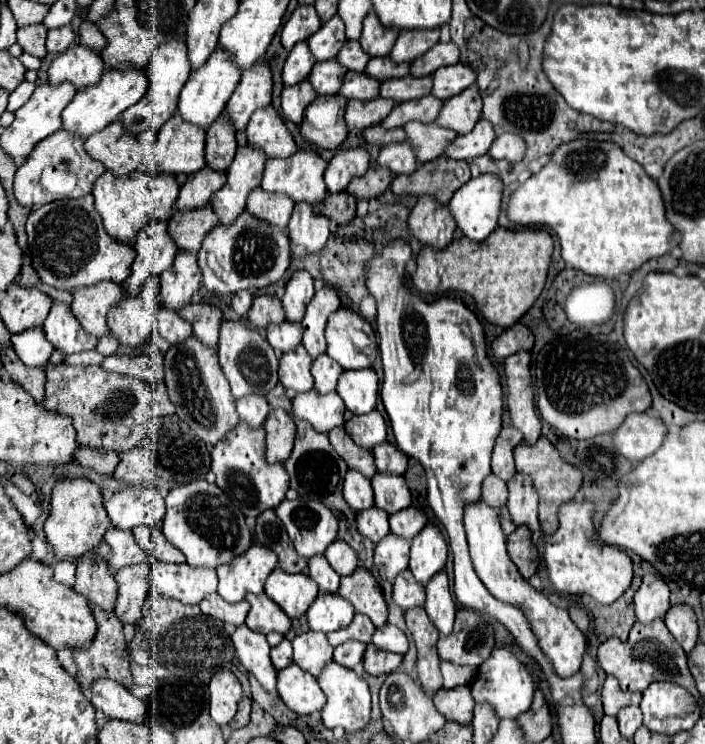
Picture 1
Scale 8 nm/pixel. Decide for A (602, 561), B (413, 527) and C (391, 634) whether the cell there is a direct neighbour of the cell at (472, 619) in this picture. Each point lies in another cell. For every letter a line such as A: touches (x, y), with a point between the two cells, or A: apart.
A: apart
B: apart
C: apart

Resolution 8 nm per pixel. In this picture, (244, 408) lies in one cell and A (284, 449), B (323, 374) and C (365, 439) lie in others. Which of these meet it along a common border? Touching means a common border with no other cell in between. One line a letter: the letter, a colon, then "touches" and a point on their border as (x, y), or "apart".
A: touches (266, 419)
B: apart
C: apart

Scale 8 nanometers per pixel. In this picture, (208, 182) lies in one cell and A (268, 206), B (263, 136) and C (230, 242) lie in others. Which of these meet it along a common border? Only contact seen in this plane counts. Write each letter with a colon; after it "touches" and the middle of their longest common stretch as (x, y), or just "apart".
A: apart
B: apart
C: apart

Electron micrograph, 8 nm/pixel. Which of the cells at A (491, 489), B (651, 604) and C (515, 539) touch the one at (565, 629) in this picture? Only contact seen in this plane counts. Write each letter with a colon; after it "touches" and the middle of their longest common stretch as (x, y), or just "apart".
A: touches (490, 506)
B: apart
C: touches (512, 560)

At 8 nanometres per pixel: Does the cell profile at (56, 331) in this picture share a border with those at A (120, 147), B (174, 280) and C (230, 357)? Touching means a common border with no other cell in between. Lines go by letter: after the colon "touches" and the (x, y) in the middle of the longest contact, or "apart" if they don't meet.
A: apart
B: apart
C: apart

